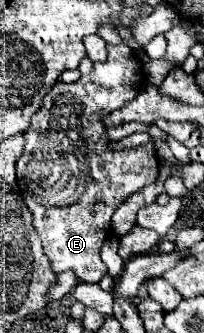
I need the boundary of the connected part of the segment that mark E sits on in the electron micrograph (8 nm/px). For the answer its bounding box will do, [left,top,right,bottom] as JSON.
[16,42,158,282]

